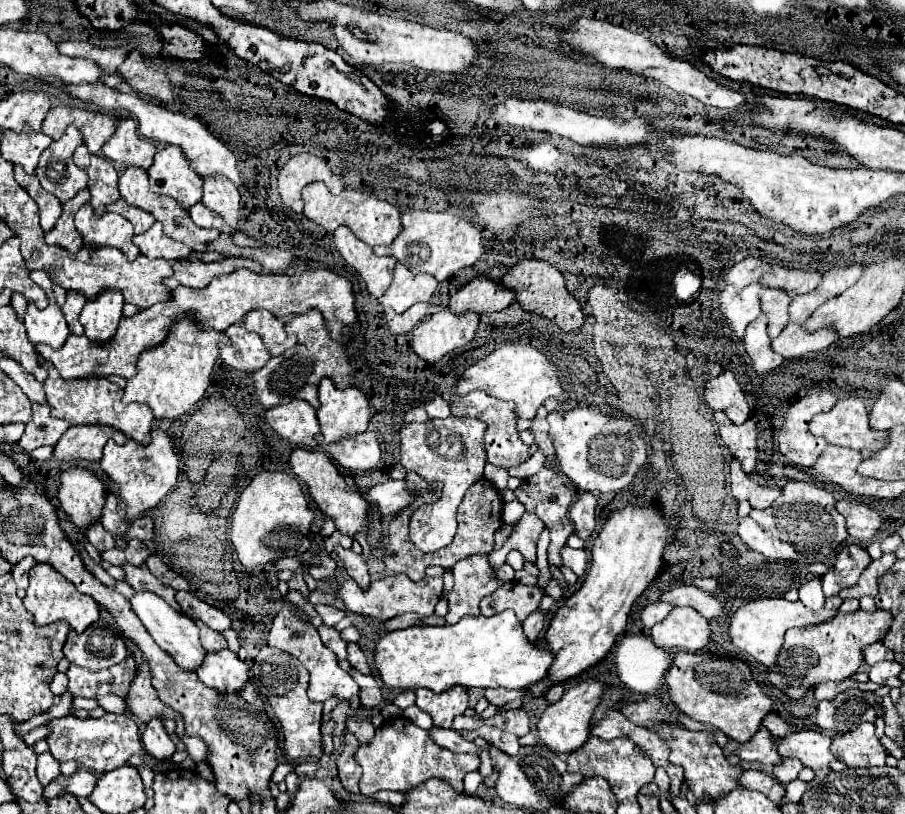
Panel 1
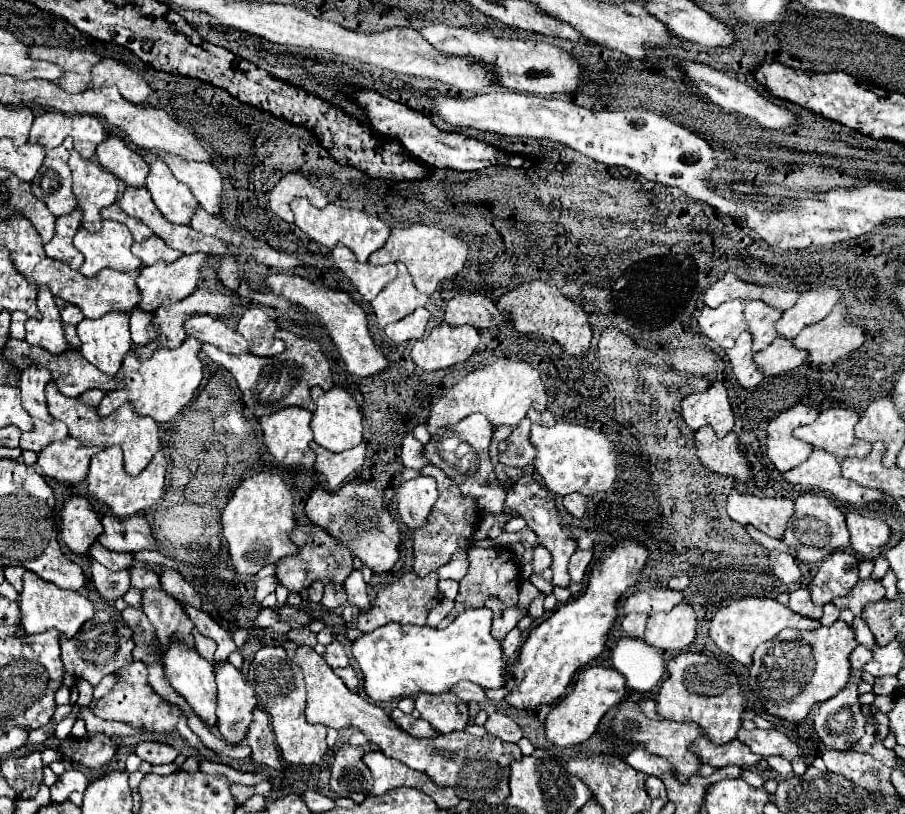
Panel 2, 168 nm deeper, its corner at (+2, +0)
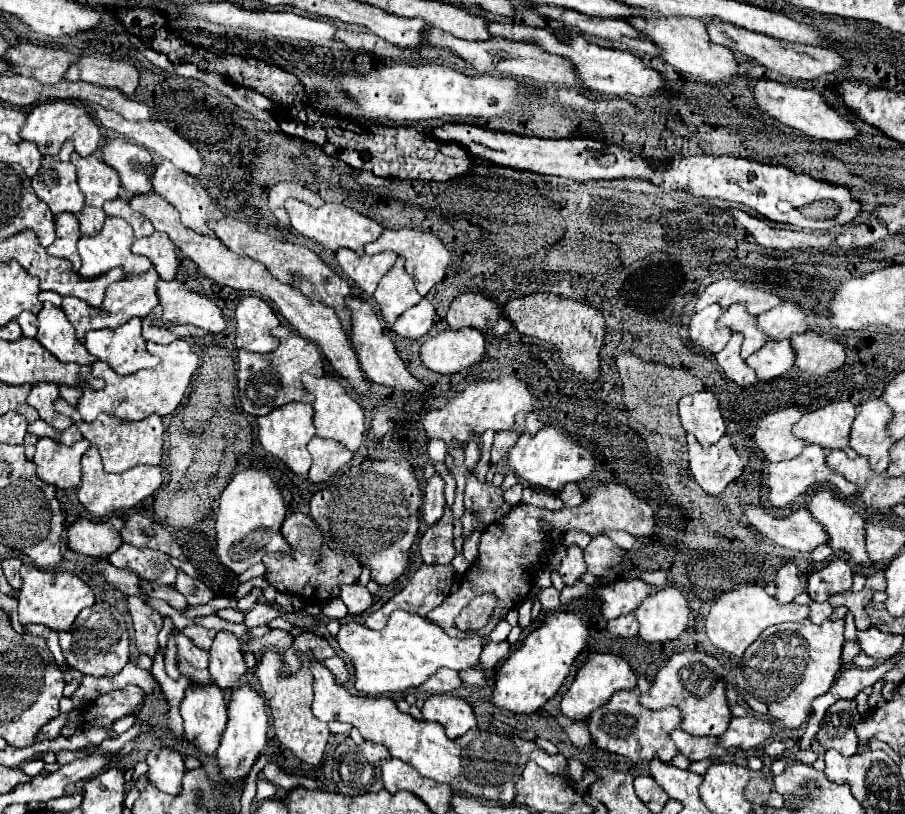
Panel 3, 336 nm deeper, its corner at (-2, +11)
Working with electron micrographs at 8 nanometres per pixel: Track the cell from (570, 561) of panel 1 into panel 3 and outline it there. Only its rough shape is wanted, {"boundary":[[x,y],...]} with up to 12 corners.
{"boundary":[[596,535],[584,549],[588,573],[600,577],[622,559],[622,549]]}

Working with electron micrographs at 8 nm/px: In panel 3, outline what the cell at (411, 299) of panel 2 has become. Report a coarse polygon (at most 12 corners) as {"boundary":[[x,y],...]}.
{"boundary":[[404,257],[380,279],[374,299],[388,325],[422,299]]}

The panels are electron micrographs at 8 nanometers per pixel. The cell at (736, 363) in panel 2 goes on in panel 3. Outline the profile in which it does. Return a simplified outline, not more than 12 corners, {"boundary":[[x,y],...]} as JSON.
{"boundary":[[740,333],[716,355],[726,375],[740,387],[756,381],[756,373],[740,357]]}

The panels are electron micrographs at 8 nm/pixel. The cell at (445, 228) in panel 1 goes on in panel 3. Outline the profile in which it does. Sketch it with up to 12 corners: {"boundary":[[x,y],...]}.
{"boundary":[[386,229],[366,245],[406,257],[420,295],[444,279],[452,253],[420,229]]}

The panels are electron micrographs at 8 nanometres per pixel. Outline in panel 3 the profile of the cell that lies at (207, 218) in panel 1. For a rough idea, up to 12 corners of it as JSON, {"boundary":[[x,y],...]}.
{"boundary":[[224,215],[212,231],[282,283],[334,307],[350,335],[352,295],[314,251]]}

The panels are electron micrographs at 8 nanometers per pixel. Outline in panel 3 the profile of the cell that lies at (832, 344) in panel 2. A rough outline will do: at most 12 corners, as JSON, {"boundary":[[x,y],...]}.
{"boundary":[[810,329],[790,343],[796,367],[810,377],[846,359],[844,343]]}

